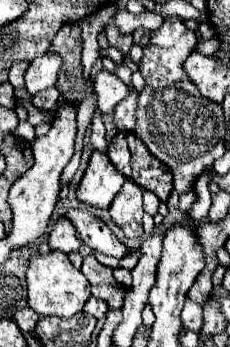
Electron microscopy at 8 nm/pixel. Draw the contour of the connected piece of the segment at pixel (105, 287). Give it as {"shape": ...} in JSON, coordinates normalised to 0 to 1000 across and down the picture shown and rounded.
{"shape":[[[378,738],[361,749],[352,784],[396,813],[396,841],[404,841],[413,859],[457,865],[474,876],[474,888],[526,888],[535,882],[543,830],[517,813],[500,813],[483,772],[430,761],[413,749],[413,738]]]}

